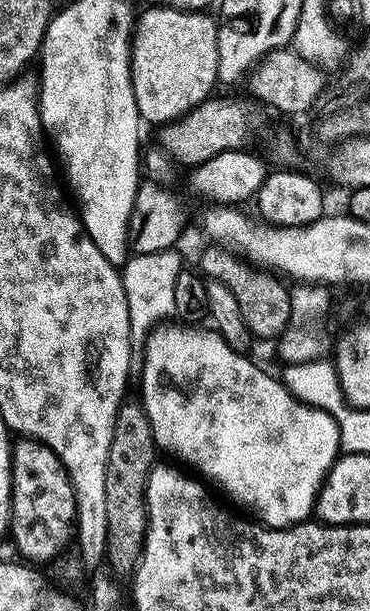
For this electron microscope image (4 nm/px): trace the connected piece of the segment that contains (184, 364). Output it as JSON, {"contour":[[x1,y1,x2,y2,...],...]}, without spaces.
{"contour":[[166,320,154,326,143,343,145,363,141,366,141,397,139,397,139,402,144,407,147,417,149,417,156,445,162,451,165,449,167,453,182,458,186,462,184,465,186,467,194,466,198,470,196,473,202,479,208,480,210,483,213,481,223,493,230,494,235,501,242,502,249,510,254,510,258,514,254,515,264,525,284,528,306,521,314,513,317,504,317,491,321,489,321,484,329,474,329,469,339,457,341,441,339,440,339,428,335,424,335,420,327,412,316,410,299,400,295,400,295,396,291,396,291,392,287,392,285,385,274,375,272,378,267,371,260,370,252,362,252,357,229,348,223,336,218,334,216,329,200,329,203,328,197,324,186,324,180,320]]}

